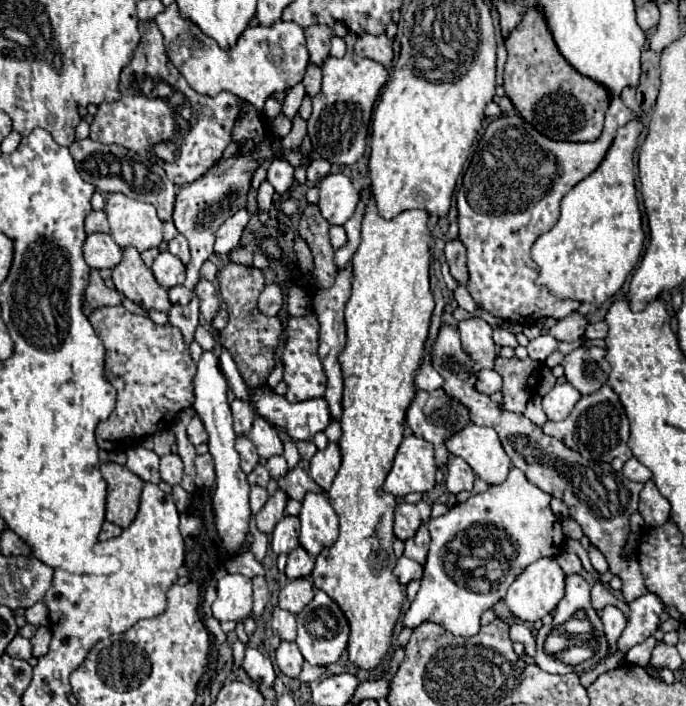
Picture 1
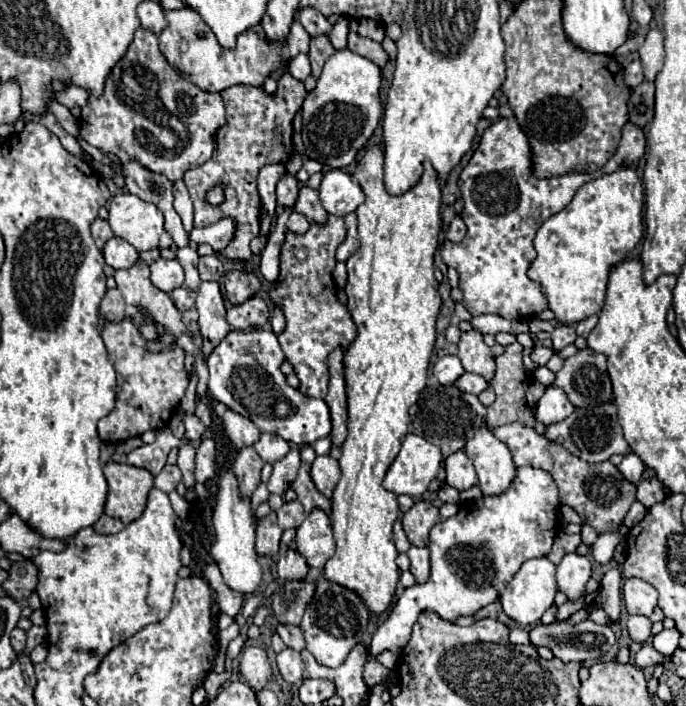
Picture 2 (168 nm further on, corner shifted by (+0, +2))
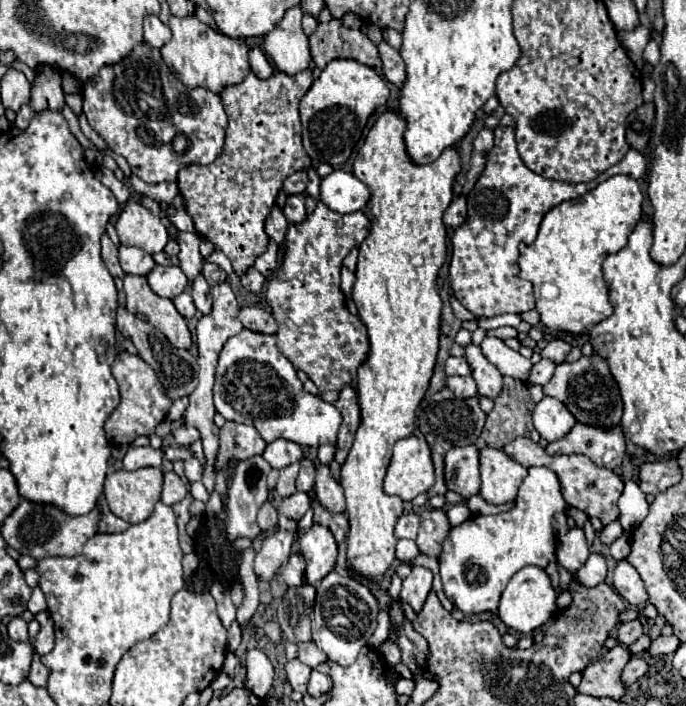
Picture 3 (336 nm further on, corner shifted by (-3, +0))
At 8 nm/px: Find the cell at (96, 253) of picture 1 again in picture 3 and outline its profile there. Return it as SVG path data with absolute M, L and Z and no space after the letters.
M125 245L119 249L119 263L127 275L147 275L155 267L155 261L149 253L139 247Z

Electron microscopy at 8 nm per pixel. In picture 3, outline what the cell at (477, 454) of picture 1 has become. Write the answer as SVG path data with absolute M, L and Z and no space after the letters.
M483 447L481 459L481 497L491 505L511 503L517 497L521 481L527 477L527 469L507 457L501 449Z

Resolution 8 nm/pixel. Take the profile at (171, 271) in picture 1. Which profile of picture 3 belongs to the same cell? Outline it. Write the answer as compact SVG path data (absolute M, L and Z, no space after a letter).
M157 265L149 275L147 275L149 287L159 295L159 297L167 297L173 299L179 293L185 291L187 287L187 277L179 267L161 267Z

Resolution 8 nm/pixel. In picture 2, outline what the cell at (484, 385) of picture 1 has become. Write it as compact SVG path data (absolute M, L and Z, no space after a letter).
M464 373L458 381L456 381L456 387L464 393L472 393L472 395L478 395L482 393L484 389L488 389L488 381L482 377L482 375L476 375L476 373Z

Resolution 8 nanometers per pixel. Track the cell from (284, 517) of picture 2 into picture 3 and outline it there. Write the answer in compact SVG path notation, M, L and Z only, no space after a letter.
M297 491L295 495L291 495L291 497L283 499L283 501L281 501L281 505L277 507L277 511L279 511L281 515L289 517L289 519L295 519L295 521L299 521L299 519L305 515L305 511L309 509L309 505L311 505L311 499L309 499L309 495L307 495L307 493L301 493L301 491Z

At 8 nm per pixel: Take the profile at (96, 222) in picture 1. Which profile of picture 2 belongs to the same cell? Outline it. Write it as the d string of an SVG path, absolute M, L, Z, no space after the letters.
M98 217L98 219L92 223L92 239L94 239L96 247L98 247L98 249L102 249L102 245L104 245L110 237L114 237L114 233L112 233L110 225L108 225L104 219L100 219L100 217Z

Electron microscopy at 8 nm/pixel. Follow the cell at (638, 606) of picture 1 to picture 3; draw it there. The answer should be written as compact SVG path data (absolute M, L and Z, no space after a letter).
M627 559L617 561L617 567L613 571L613 587L629 605L633 605L637 609L641 609L649 601L639 573Z

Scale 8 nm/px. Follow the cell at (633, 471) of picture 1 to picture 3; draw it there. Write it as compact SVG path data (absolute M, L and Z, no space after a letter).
M635 481L625 483L617 507L619 507L619 523L623 525L625 531L635 531L649 513L649 503L645 501L645 493L639 489Z

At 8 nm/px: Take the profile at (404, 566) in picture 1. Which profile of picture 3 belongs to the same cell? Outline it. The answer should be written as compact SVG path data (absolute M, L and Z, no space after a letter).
M399 539L397 541L397 559L399 561L409 561L415 555L419 555L419 549L417 549L415 541L409 541L409 539Z

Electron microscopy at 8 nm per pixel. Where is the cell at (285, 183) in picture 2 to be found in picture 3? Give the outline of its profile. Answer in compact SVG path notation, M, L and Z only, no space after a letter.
M291 195L287 197L287 203L283 207L283 213L289 223L297 225L307 219L307 209L305 209L305 195Z

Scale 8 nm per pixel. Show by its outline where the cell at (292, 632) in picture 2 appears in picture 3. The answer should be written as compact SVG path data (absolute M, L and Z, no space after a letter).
M313 641L299 643L299 661L305 663L305 665L309 665L311 669L315 669L317 665L321 665L321 663L327 661L327 655Z

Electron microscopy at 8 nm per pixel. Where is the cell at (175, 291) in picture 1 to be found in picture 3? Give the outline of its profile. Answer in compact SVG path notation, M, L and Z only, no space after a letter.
M183 291L181 295L177 295L177 297L173 299L173 303L175 303L177 311L179 311L185 319L191 319L191 317L197 313L195 303L193 303L193 299L191 299L191 295L189 295L187 291Z

